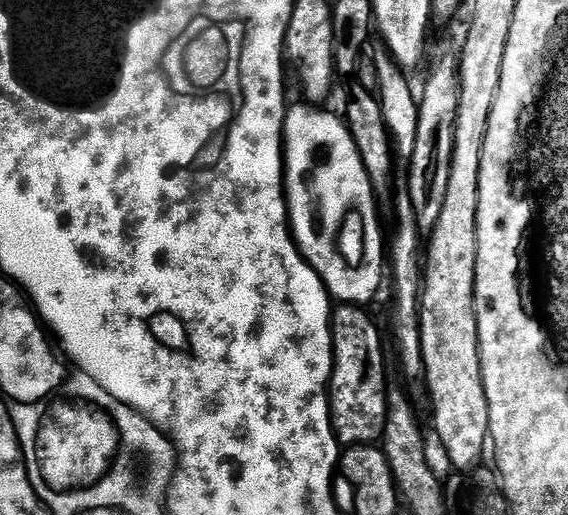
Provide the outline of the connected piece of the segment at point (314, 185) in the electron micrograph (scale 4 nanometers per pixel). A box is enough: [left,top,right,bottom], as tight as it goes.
[283,105,387,305]

